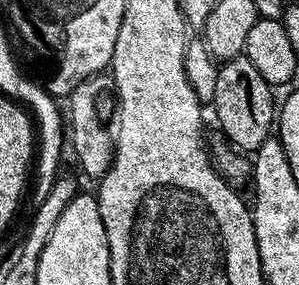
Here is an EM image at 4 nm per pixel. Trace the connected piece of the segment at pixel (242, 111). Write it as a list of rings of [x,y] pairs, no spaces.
[[[232,58],[220,66],[218,84],[214,87],[214,100],[210,106],[211,109],[216,109],[216,122],[235,149],[254,152],[273,133],[278,106],[275,101],[272,103],[272,94],[273,87],[268,86],[266,80],[262,80],[262,76],[248,58]]]

